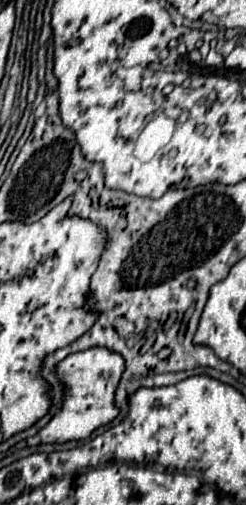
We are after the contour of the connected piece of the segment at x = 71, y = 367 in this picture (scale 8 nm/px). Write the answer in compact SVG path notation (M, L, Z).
M92 347L80 353L68 355L64 361L58 363L58 377L66 381L68 395L64 399L62 409L50 419L50 423L40 429L36 437L30 439L30 447L40 443L66 443L66 441L80 441L90 437L102 425L108 425L112 419L118 417L120 409L114 405L114 393L120 385L122 373L126 369L124 357L120 353Z

